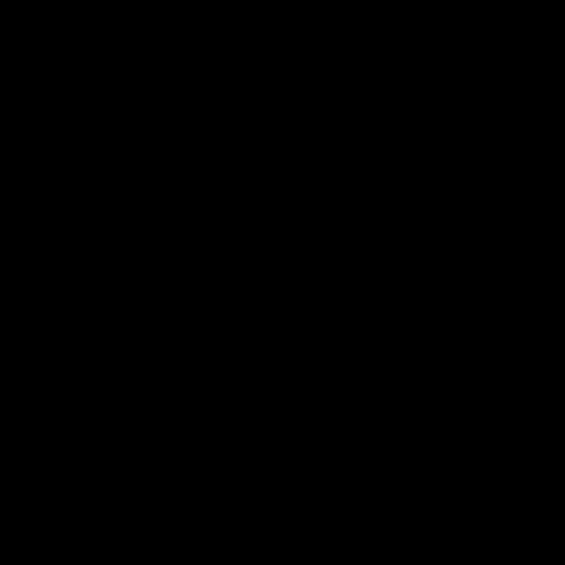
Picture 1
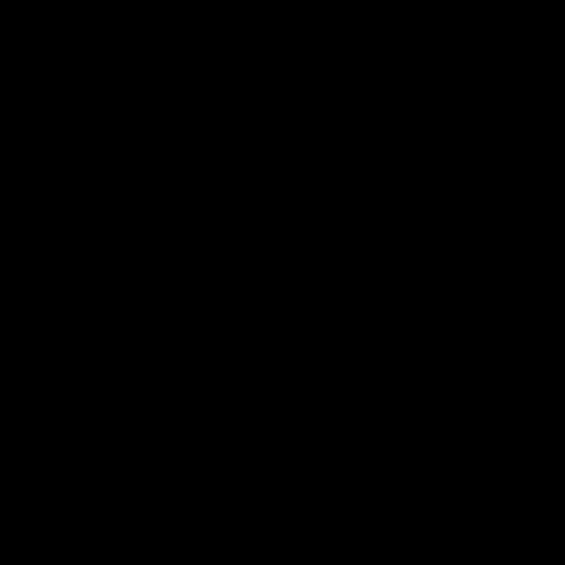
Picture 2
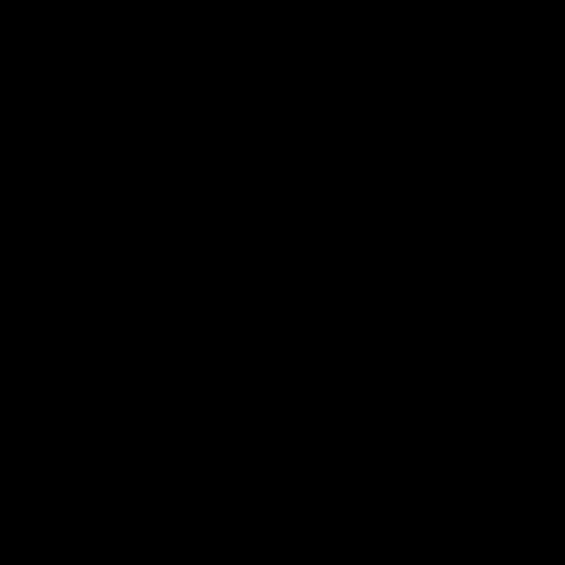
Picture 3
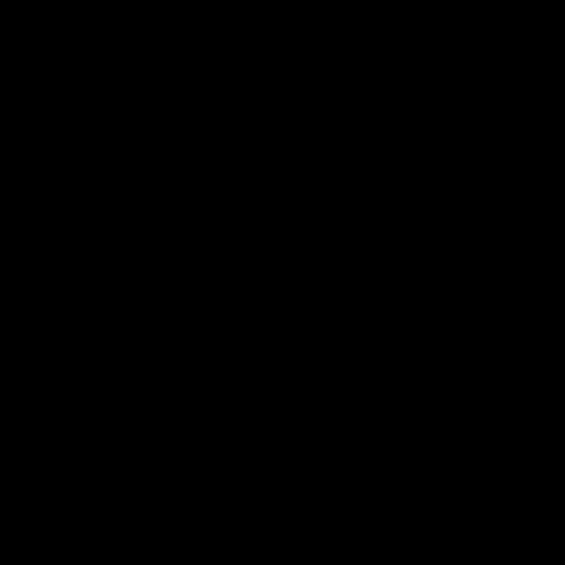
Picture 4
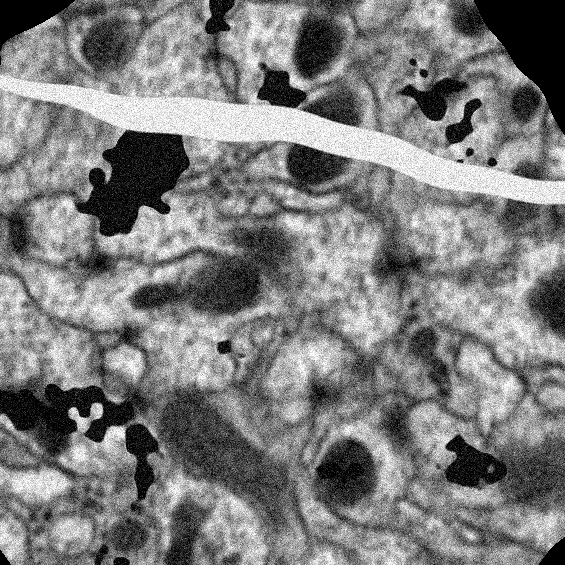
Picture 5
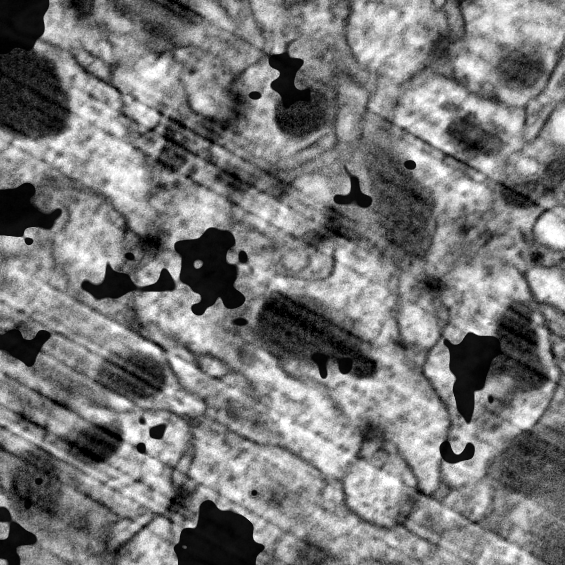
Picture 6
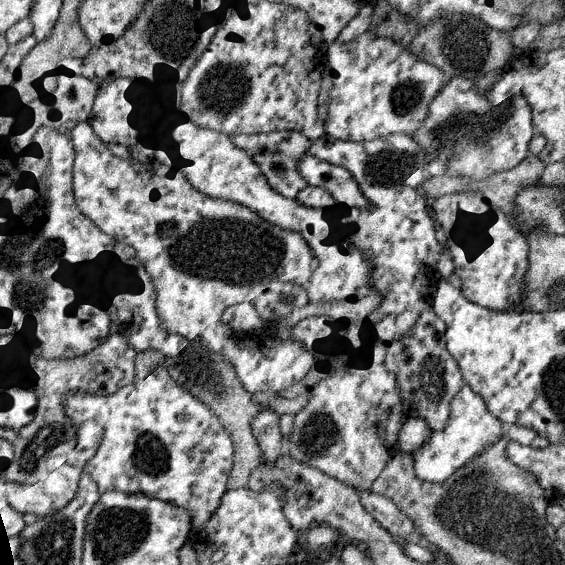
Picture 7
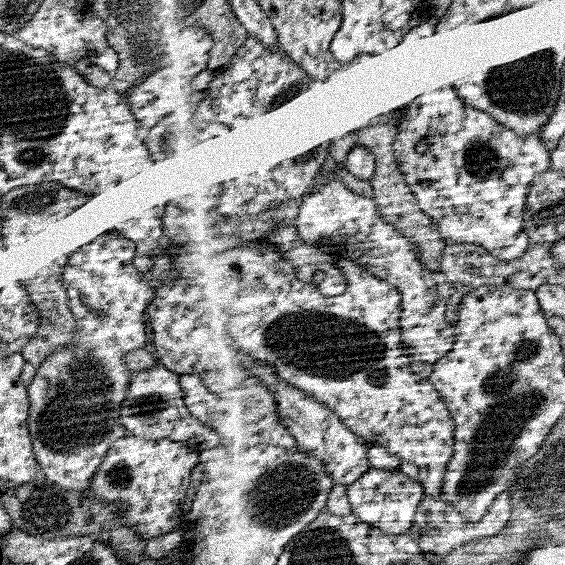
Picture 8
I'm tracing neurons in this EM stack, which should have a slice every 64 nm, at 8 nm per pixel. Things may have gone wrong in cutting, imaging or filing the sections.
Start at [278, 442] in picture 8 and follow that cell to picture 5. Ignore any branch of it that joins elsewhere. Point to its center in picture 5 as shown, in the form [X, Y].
[225, 181]

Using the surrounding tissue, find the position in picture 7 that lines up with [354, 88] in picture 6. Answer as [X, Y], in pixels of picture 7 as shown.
[271, 477]

